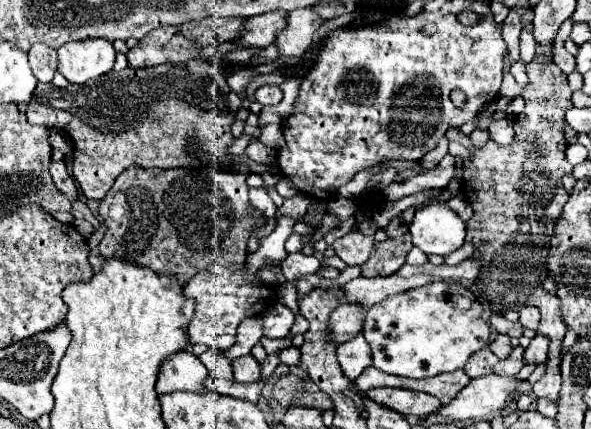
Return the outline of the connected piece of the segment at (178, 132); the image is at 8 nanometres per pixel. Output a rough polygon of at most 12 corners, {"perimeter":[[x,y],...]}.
{"perimeter":[[208,60],[38,84],[100,200],[124,168],[194,168],[232,144],[240,96]]}

